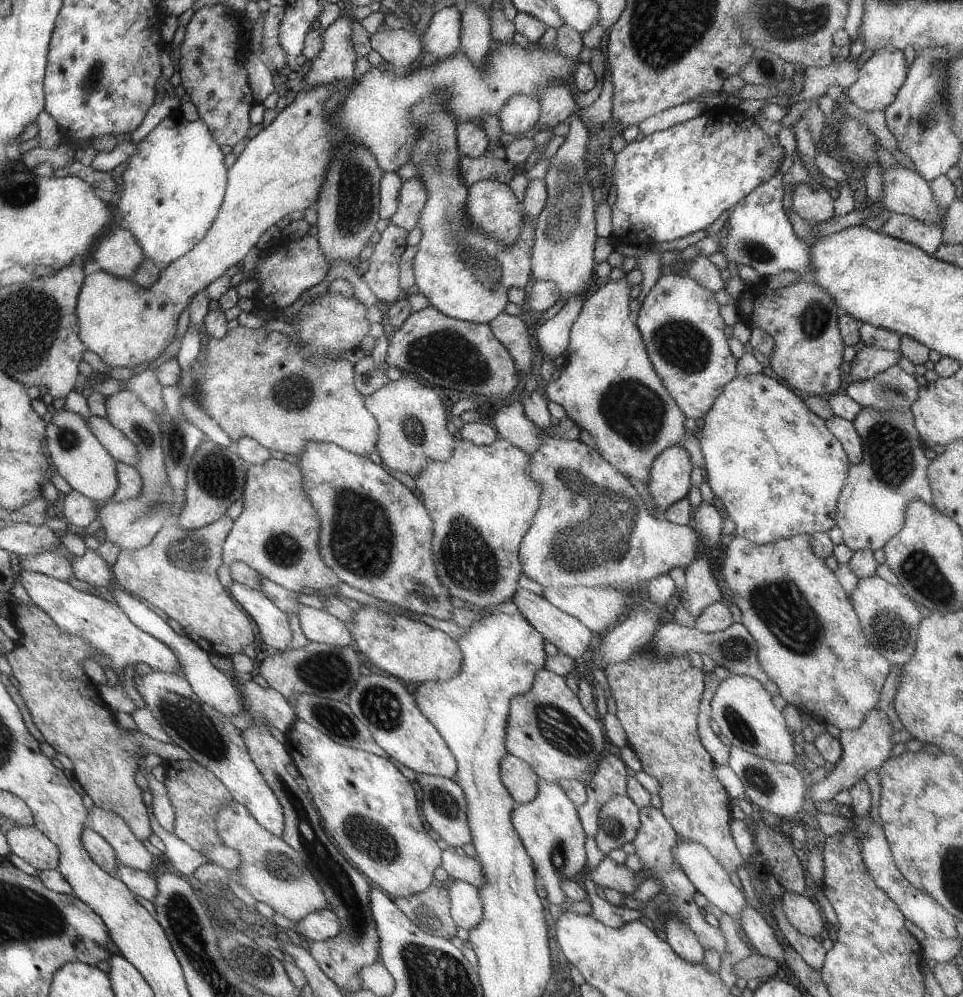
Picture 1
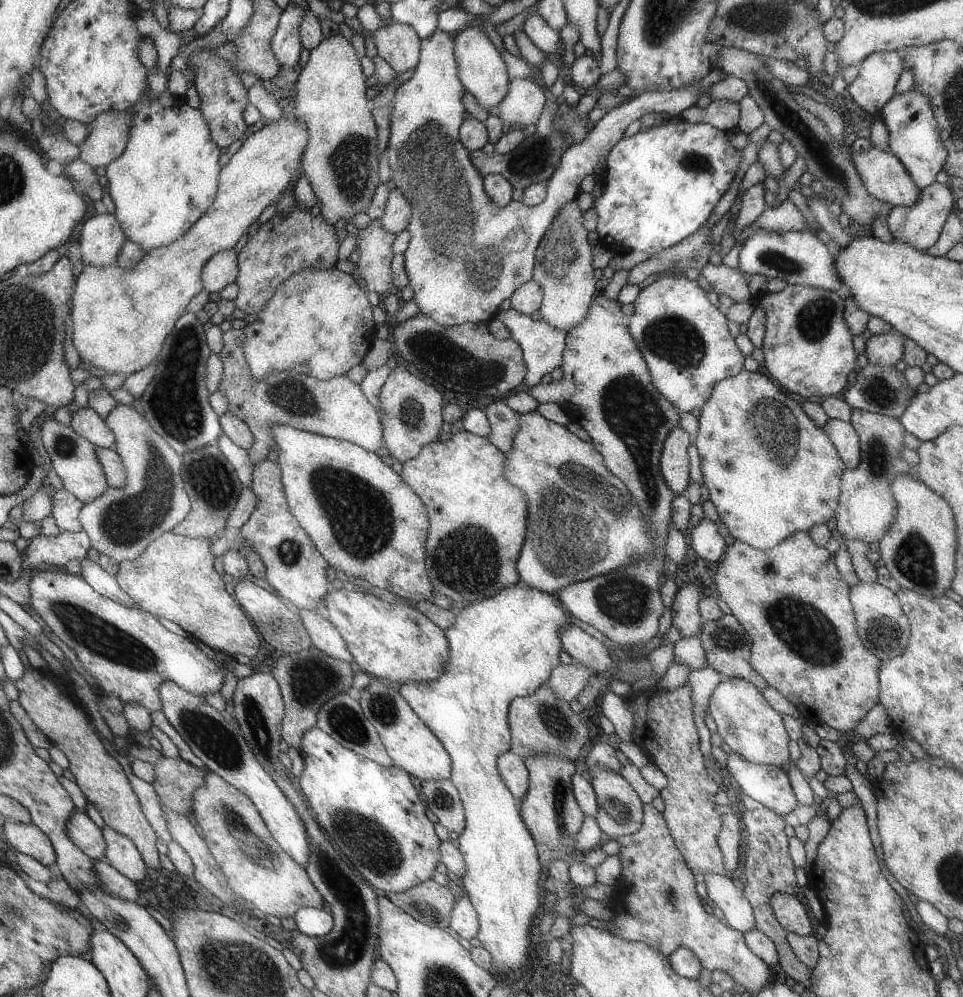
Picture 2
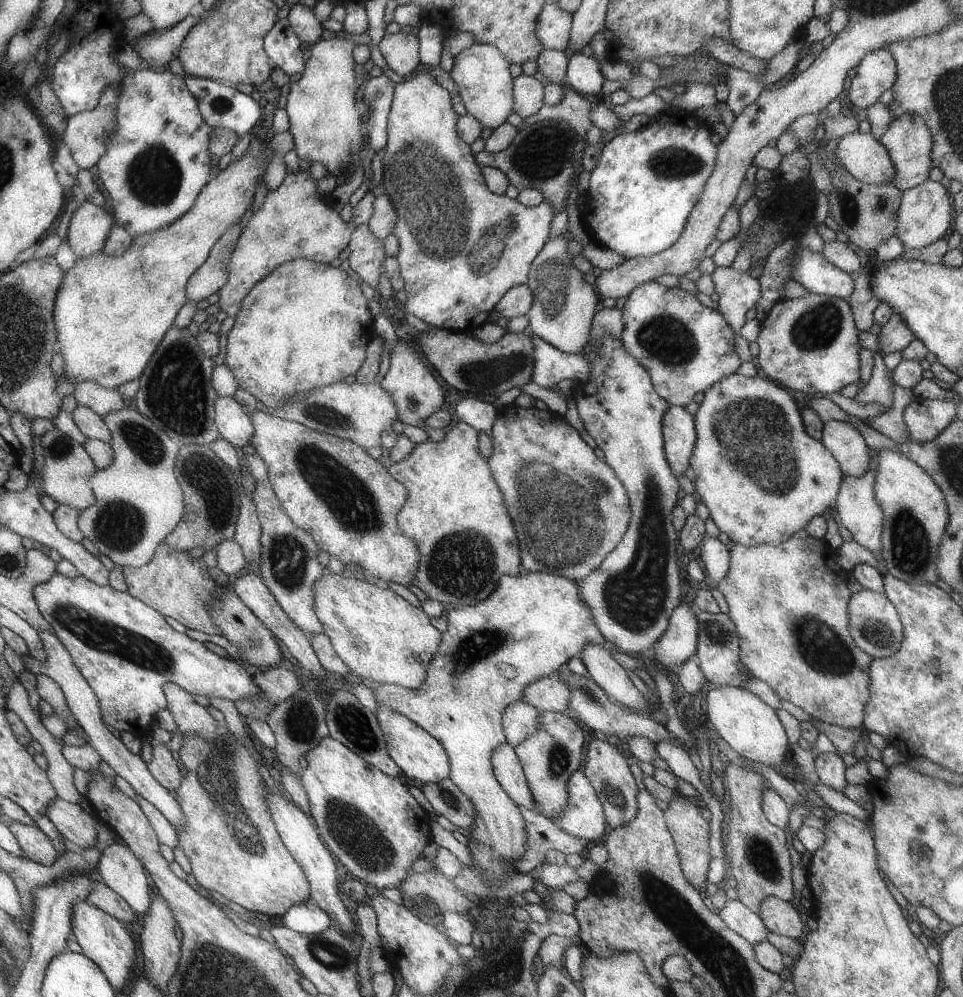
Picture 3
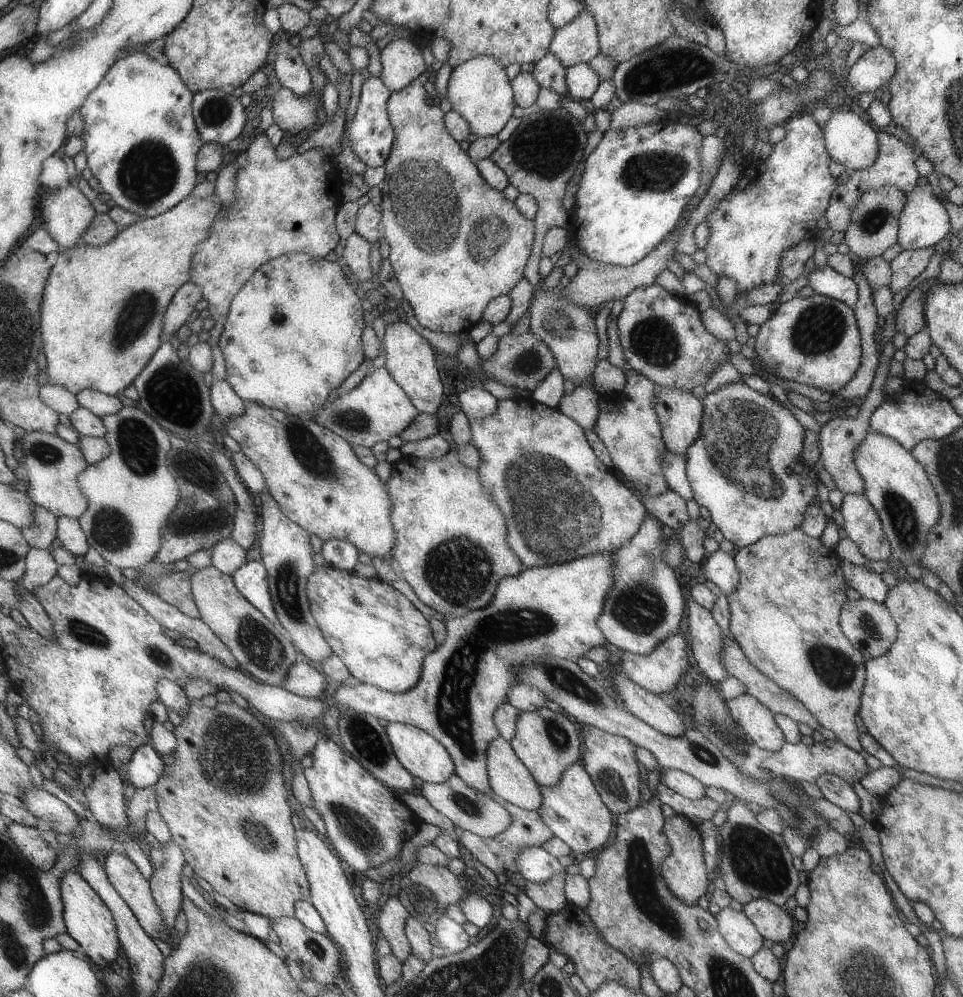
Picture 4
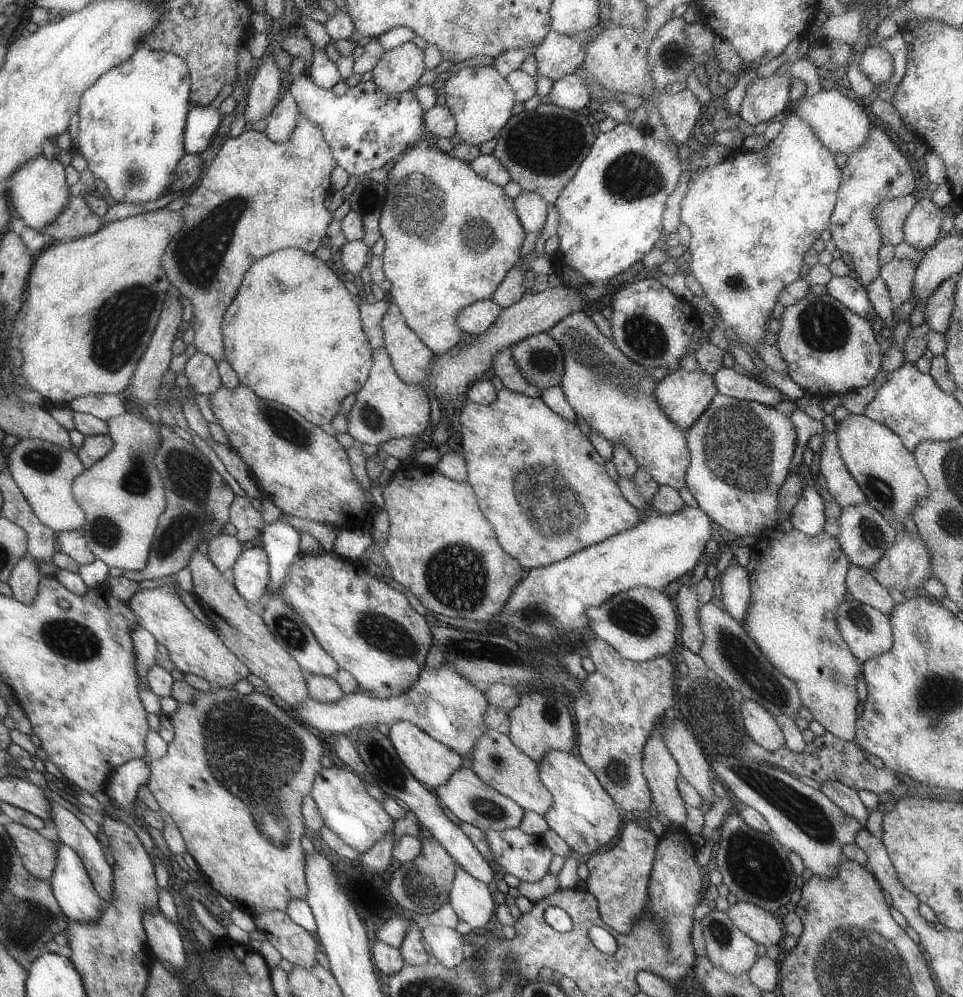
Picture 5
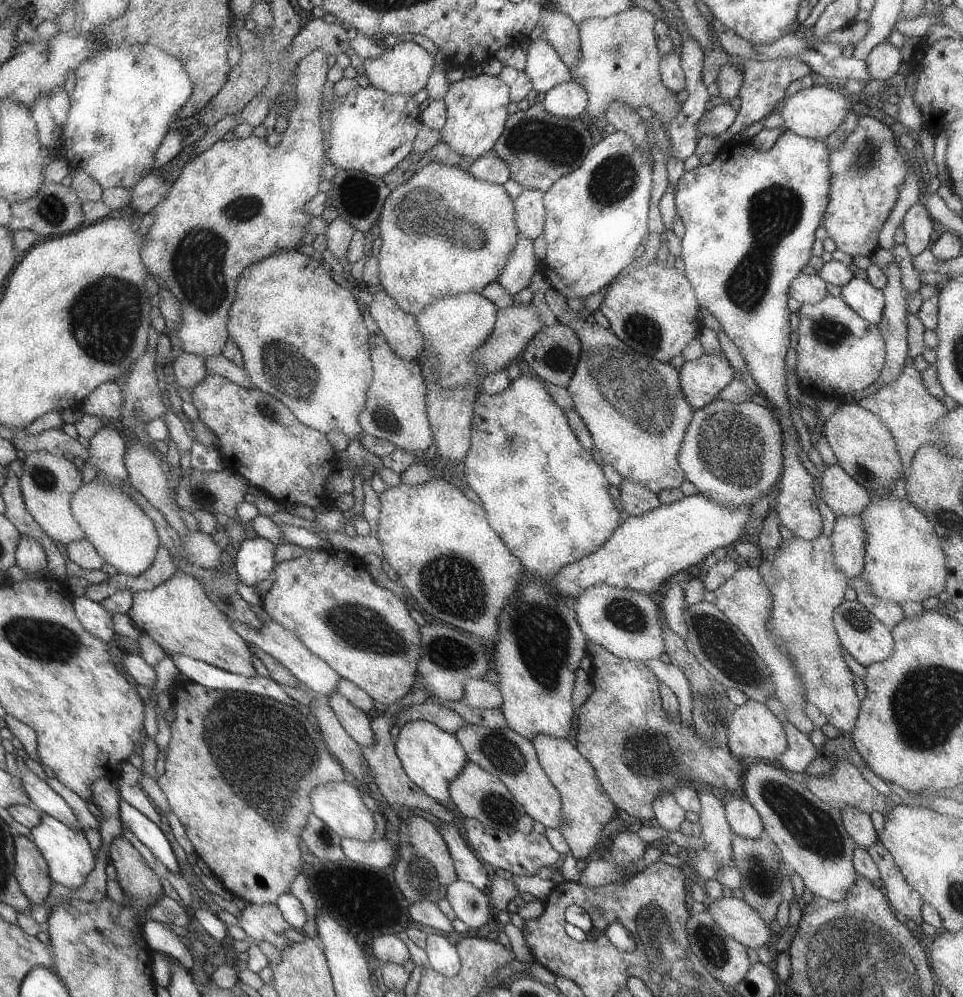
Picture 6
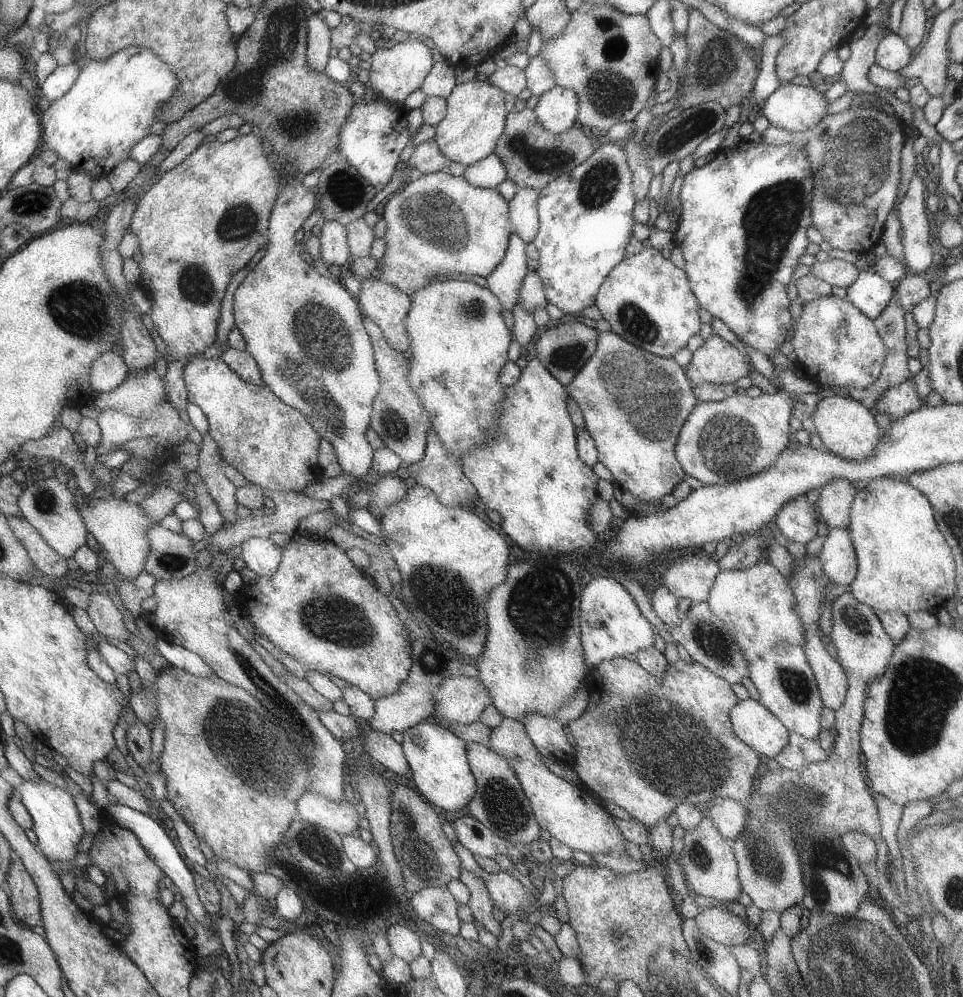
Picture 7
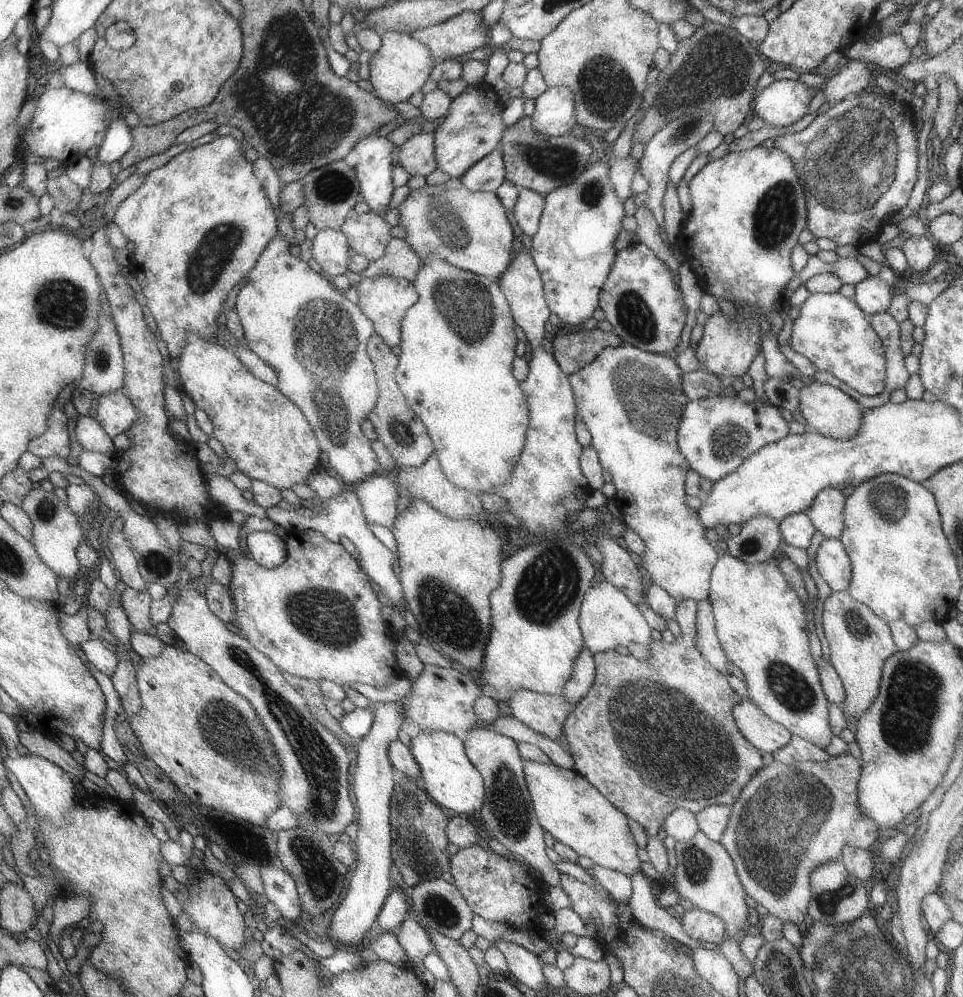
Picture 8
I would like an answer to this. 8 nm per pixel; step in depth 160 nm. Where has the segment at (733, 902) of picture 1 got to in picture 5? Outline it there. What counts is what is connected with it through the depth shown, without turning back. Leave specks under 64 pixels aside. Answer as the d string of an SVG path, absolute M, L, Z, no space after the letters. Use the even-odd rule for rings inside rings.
M711 906L711 911L700 918L699 923L703 929L708 959L714 965L734 975L745 972L752 967L757 958L757 943L741 932L726 912L717 911Z

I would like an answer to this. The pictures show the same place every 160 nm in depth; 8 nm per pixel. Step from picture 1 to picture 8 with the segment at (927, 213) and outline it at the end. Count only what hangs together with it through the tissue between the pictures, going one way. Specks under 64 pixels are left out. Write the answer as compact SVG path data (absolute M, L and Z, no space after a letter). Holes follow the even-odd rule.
M773 79L753 100L753 112L769 126L789 126L808 113L809 100L803 83Z

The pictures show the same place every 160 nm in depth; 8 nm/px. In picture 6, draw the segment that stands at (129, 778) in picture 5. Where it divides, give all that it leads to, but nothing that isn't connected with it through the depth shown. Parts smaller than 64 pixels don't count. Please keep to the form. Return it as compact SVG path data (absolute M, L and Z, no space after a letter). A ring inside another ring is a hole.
M121 797L120 807L120 818L126 828L153 852L156 860L159 860L158 864L179 874L181 870L179 870L179 862L173 852L173 846L158 824L123 797Z

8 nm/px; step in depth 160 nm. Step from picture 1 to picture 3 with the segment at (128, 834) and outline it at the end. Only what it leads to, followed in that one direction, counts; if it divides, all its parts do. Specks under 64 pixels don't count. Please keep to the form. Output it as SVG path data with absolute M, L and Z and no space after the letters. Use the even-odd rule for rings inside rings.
M123 844L105 848L99 862L100 875L106 885L117 892L136 913L147 914L151 905L149 878L143 862Z

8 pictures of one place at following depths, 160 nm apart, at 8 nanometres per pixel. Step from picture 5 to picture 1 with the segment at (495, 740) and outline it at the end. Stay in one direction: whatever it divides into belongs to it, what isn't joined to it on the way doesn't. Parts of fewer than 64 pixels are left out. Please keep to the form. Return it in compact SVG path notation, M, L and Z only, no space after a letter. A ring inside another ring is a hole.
M511 754L505 756L500 762L500 778L515 805L526 804L536 799L539 791L538 777L523 760Z

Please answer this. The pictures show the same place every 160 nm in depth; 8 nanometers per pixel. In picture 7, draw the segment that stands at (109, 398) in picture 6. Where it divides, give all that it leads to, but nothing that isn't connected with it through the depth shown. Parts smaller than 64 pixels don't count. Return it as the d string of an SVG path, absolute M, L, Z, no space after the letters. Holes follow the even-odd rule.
M107 352L95 364L92 372L92 385L97 393L110 393L127 378L130 366L123 356Z

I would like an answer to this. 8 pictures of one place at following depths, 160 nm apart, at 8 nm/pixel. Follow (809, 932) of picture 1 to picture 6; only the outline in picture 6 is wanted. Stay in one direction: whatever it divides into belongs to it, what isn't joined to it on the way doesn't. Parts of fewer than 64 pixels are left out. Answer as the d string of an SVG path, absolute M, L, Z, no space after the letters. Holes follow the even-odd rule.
M730 896L710 900L706 903L706 911L727 936L745 948L757 949L773 942L769 936L769 927L756 909L743 899Z

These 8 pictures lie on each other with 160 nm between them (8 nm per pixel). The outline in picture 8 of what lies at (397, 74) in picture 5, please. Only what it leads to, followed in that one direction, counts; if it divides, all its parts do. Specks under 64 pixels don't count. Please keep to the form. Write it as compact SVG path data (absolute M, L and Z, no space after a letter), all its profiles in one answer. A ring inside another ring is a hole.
M385 31L382 33L381 48L369 61L370 80L374 92L391 107L397 102L409 100L414 92L420 90L433 68L431 50L417 42L409 32Z

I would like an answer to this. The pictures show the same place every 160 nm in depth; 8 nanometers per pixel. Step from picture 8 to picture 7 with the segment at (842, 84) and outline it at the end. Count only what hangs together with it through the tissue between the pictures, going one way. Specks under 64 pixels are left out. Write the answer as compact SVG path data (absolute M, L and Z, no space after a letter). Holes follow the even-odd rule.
M883 23L870 24L857 40L849 42L850 53L841 67L840 79L845 83L847 90L862 93L864 96L868 93L876 94L875 96L883 99L893 108L897 116L901 116L901 120L905 120L906 126L911 126L913 108L909 102L899 102L892 91L873 86L866 77L867 69L874 64L874 50L887 32Z

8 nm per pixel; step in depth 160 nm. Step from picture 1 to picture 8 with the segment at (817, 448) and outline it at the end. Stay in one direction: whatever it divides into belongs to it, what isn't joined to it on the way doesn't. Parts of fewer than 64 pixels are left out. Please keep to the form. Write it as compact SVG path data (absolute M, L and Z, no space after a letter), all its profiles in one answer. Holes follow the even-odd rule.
M737 394L732 397L717 395L702 399L693 399L683 406L679 427L676 430L676 443L679 452L686 458L688 468L700 477L707 478L711 483L723 478L736 470L749 455L760 450L767 443L772 443L787 436L787 422L779 413L777 407L769 403L766 398L756 398L753 402L745 402Z

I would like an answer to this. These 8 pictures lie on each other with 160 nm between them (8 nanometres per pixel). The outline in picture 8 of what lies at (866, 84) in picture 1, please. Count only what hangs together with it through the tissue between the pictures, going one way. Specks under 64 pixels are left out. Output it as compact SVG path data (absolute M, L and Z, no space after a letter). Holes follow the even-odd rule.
M898 32L884 36L872 45L867 45L863 39L857 40L855 44L850 44L842 50L842 53L848 59L871 62L877 67L891 71L908 63L909 57L913 55Z

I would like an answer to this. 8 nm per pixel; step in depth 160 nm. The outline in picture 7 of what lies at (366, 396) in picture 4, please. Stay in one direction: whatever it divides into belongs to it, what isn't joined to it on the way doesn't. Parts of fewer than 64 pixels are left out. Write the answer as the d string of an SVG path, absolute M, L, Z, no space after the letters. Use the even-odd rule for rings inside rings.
M365 316L364 324L373 336L376 365L382 384L374 400L372 427L393 452L396 452L409 464L416 463L424 455L424 448L427 446L427 432L431 428L431 417L424 409L422 402L419 402L419 398L415 396L415 391L409 382L410 360L389 344L388 338L373 319Z

